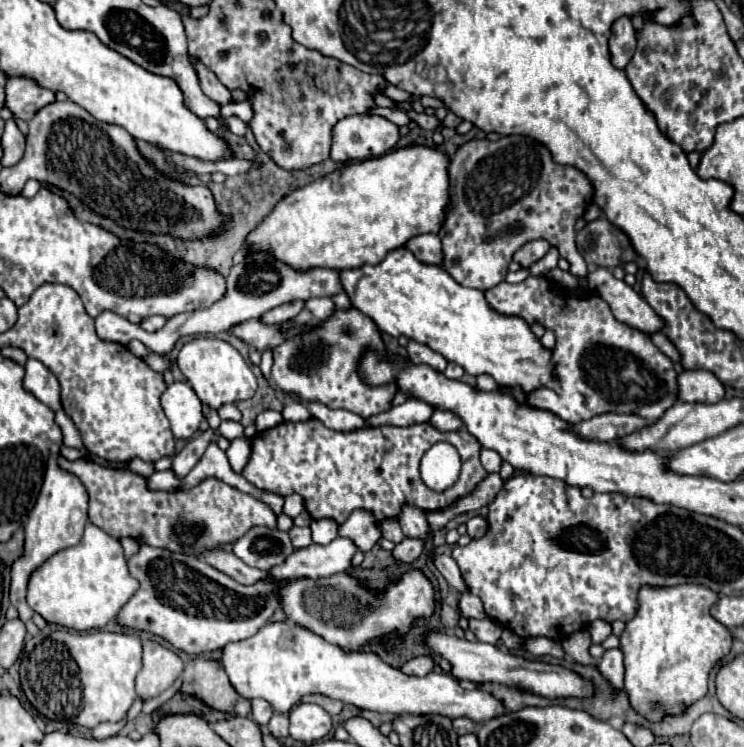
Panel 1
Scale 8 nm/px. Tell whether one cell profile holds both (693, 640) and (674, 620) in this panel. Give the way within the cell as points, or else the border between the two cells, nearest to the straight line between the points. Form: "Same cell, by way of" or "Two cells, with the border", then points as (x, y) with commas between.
Same cell, by way of (686, 630)

